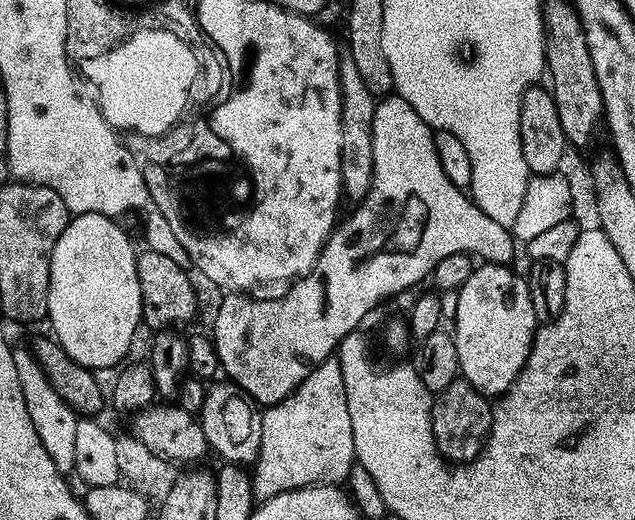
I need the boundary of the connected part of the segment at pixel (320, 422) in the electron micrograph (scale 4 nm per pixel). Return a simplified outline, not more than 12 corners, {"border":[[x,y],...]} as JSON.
{"border":[[329,359],[264,413],[255,500],[343,486],[357,465]]}

